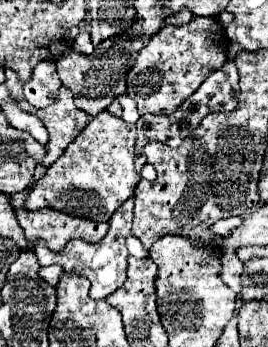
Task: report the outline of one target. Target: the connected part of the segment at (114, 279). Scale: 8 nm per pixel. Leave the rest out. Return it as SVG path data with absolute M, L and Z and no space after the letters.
M135 194L115 212L115 218L109 220L109 232L105 234L105 238L101 242L95 244L87 244L81 240L71 240L63 252L51 252L43 242L37 244L37 262L41 266L49 266L49 264L59 264L65 272L75 272L81 276L87 276L91 282L91 298L93 300L103 300L109 294L113 294L117 288L123 286L125 282L125 270L127 270L127 246L125 246L125 238L131 234L131 218L133 218L133 200Z

